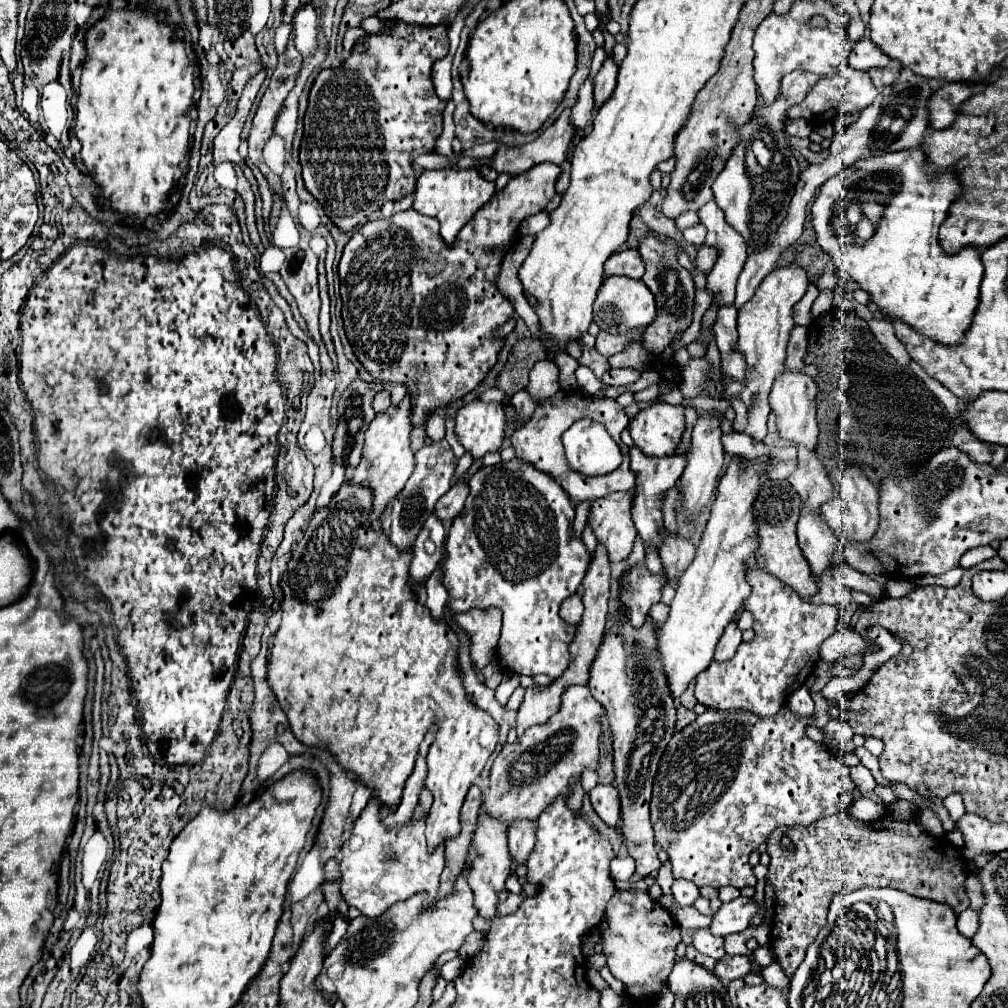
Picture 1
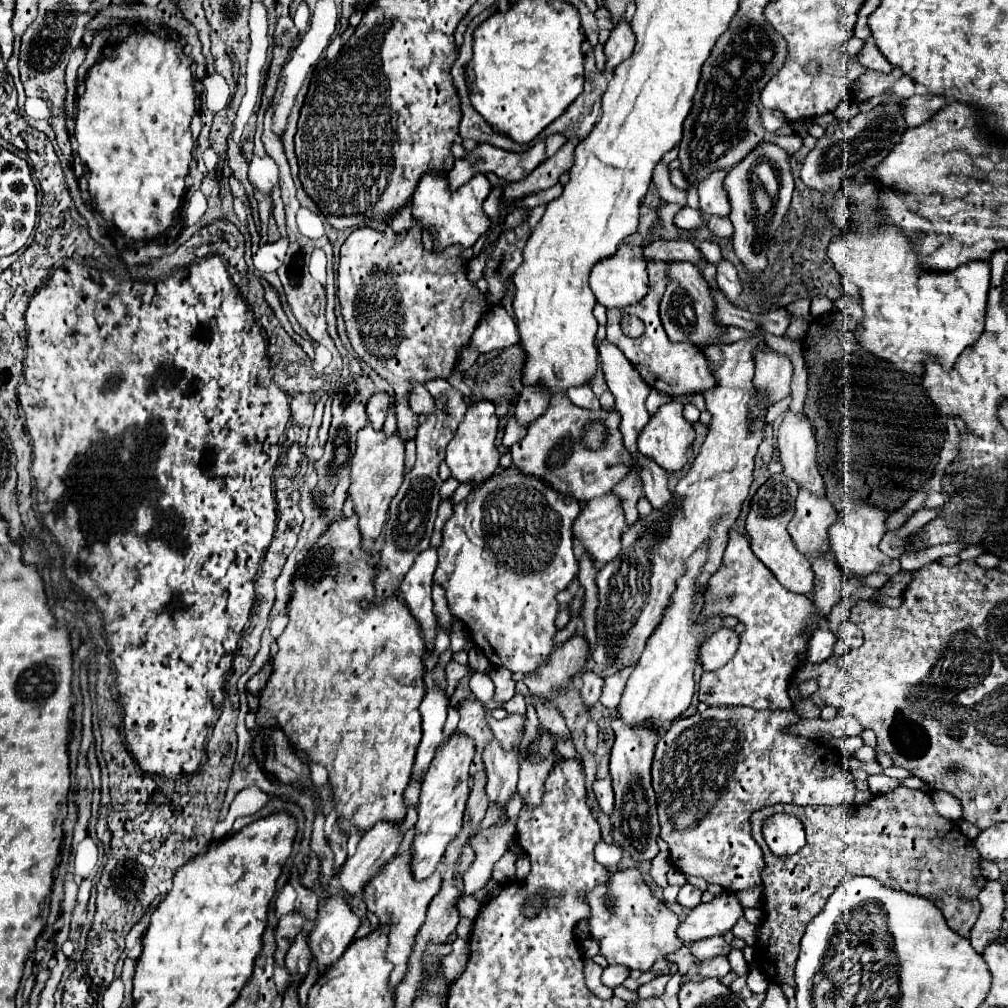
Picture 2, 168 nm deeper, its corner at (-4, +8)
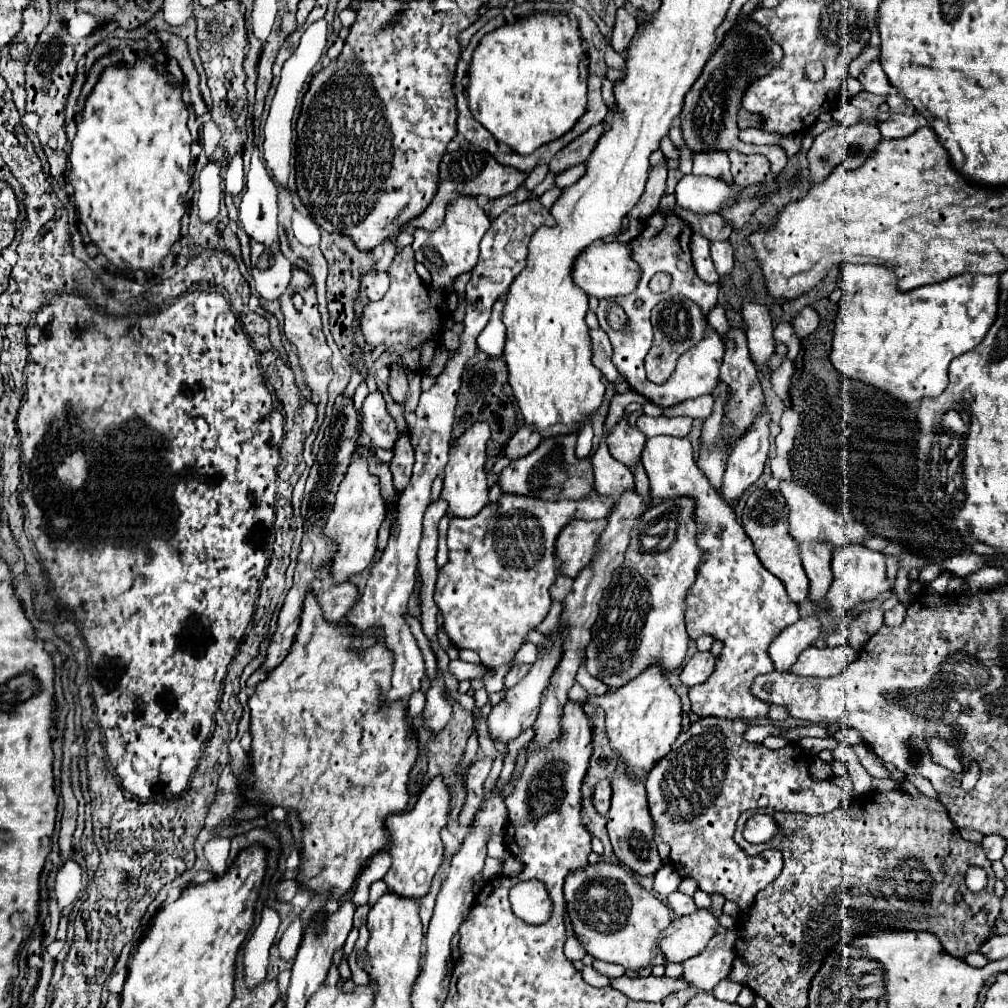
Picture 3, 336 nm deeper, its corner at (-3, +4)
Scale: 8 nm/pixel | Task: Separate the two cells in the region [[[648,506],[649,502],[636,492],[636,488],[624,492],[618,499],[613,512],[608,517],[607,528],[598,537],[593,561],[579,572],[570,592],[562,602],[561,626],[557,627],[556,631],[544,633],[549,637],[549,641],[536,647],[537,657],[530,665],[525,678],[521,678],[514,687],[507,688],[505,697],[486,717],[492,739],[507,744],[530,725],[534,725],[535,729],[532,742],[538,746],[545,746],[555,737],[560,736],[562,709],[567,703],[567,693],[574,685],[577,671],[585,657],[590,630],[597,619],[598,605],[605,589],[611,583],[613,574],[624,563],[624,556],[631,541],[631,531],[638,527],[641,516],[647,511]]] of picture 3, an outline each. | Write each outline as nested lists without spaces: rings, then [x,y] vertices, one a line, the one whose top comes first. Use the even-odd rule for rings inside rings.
[[[636,488],[632,491],[624,492],[623,496],[618,499],[613,512],[608,517],[607,528],[601,533],[597,540],[595,557],[589,565],[586,565],[580,572],[579,576],[574,579],[572,588],[562,602],[563,612],[560,615],[562,637],[564,637],[564,646],[562,650],[562,658],[554,671],[553,678],[547,690],[545,691],[538,716],[534,722],[535,734],[532,739],[534,744],[545,746],[560,736],[560,722],[562,718],[562,709],[567,703],[567,696],[570,687],[576,681],[576,674],[579,670],[583,658],[586,654],[590,640],[590,630],[593,622],[597,619],[598,605],[601,602],[605,589],[609,587],[613,574],[624,563],[624,556],[631,541],[631,531],[638,527],[641,516],[647,511],[649,502],[643,499],[640,493],[636,492]]]
[[[561,626],[557,627],[556,631],[544,634],[549,637],[549,641],[536,647],[537,657],[530,665],[529,672],[525,678],[521,678],[519,683],[516,683],[514,687],[507,688],[505,697],[492,708],[492,711],[486,717],[492,739],[500,740],[500,742],[507,744],[510,740],[519,736],[527,727],[529,728],[530,725],[534,725],[542,697],[547,687],[549,687],[554,671],[557,670],[557,666],[559,666],[561,661],[564,646]]]

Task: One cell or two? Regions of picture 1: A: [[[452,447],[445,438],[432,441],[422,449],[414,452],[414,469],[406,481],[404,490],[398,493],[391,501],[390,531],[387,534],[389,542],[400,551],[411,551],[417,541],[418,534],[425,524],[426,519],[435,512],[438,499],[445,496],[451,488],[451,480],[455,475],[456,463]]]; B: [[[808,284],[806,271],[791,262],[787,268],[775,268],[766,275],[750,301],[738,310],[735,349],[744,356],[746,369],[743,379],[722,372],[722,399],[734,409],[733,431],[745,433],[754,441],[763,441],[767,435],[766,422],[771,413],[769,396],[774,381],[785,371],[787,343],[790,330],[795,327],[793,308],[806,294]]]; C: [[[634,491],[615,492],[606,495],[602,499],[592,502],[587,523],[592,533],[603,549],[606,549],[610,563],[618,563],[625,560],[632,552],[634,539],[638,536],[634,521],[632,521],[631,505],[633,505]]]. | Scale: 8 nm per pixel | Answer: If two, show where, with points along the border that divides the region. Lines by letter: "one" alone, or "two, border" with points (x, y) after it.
A: one
B: one
C: one

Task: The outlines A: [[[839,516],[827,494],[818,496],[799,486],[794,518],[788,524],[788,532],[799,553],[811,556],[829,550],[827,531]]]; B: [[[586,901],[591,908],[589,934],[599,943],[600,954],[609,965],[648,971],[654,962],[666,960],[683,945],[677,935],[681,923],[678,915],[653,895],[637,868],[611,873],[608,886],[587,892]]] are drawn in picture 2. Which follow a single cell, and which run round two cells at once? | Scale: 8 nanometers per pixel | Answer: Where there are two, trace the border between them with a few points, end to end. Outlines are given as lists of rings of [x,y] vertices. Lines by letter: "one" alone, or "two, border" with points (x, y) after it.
A: one
B: one

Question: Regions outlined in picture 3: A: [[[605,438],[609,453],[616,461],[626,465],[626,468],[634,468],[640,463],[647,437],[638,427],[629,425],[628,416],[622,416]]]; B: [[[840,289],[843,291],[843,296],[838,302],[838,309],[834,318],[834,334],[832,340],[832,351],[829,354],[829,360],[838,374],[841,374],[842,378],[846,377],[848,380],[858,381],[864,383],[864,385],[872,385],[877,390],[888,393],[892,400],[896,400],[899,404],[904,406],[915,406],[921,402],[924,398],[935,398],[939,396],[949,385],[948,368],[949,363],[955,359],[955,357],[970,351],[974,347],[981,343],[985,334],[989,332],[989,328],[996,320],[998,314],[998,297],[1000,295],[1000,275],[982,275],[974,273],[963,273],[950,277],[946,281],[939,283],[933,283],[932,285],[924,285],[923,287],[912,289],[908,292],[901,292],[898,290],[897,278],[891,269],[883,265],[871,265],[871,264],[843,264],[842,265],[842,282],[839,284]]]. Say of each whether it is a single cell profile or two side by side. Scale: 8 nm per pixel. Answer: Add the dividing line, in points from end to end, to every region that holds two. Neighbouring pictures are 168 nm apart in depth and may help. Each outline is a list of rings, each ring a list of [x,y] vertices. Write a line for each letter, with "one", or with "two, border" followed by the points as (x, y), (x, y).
A: one
B: one

